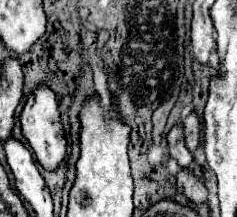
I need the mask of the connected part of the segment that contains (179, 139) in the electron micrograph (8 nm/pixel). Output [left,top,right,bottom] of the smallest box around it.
[166,126,192,170]

